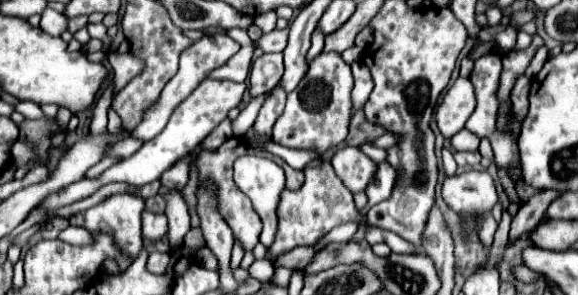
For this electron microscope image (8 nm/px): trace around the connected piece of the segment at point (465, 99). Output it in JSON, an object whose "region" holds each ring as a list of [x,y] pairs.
{"region":[[[458,77],[448,93],[444,95],[438,111],[436,111],[436,123],[438,129],[442,131],[444,137],[452,137],[456,135],[466,119],[472,115],[476,107],[476,97],[474,97],[474,87],[470,83],[468,77]]]}

